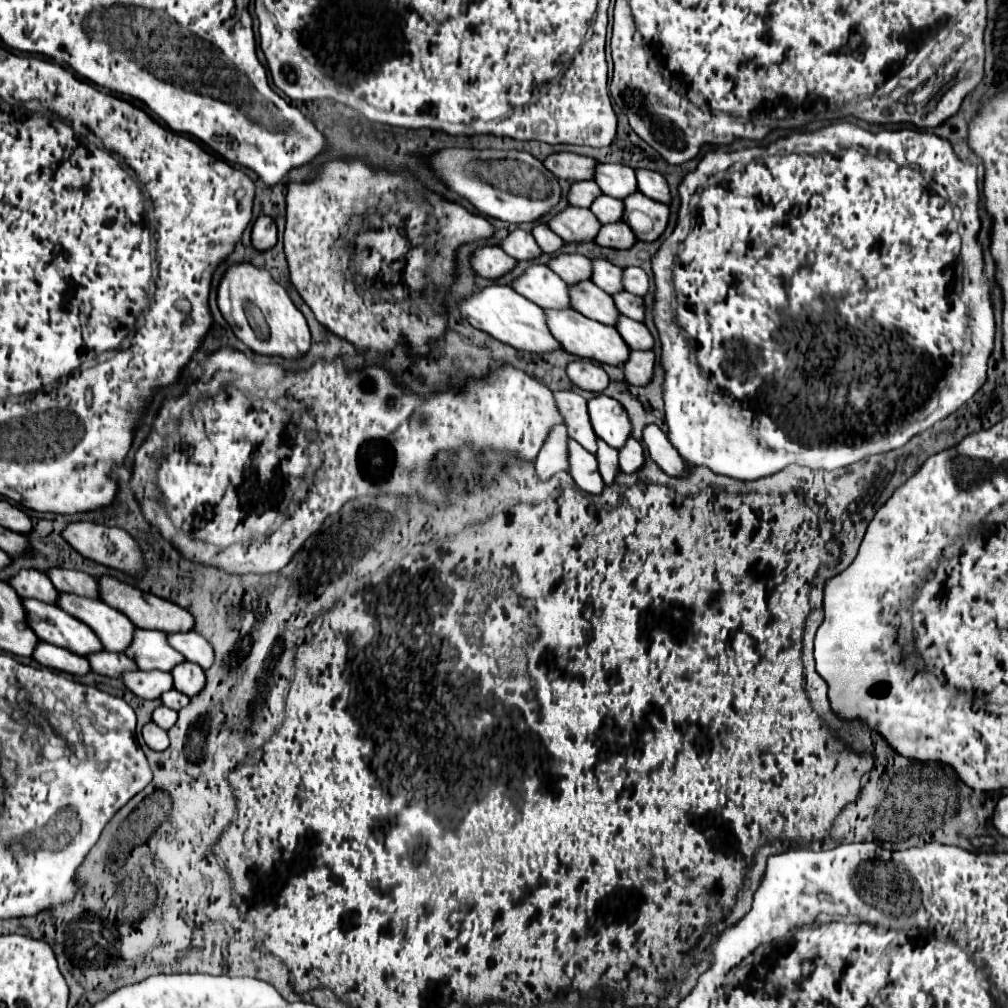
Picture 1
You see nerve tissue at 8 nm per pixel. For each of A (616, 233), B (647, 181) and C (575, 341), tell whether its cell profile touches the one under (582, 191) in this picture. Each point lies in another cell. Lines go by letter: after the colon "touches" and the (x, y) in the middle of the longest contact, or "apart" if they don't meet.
A: apart
B: apart
C: apart

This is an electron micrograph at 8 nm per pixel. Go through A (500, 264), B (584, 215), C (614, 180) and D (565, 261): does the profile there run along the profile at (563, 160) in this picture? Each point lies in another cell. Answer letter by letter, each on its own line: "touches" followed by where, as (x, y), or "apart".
A: apart
B: apart
C: touches (595, 171)
D: apart

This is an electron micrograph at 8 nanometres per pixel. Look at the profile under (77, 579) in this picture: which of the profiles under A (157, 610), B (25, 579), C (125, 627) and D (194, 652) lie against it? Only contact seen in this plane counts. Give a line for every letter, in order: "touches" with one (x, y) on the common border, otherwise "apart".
A: touches (99, 589)
B: touches (51, 582)
C: touches (80, 595)
D: apart

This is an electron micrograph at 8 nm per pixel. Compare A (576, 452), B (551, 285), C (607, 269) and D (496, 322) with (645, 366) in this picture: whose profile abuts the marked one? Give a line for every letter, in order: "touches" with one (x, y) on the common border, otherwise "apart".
A: apart
B: apart
C: apart
D: apart

